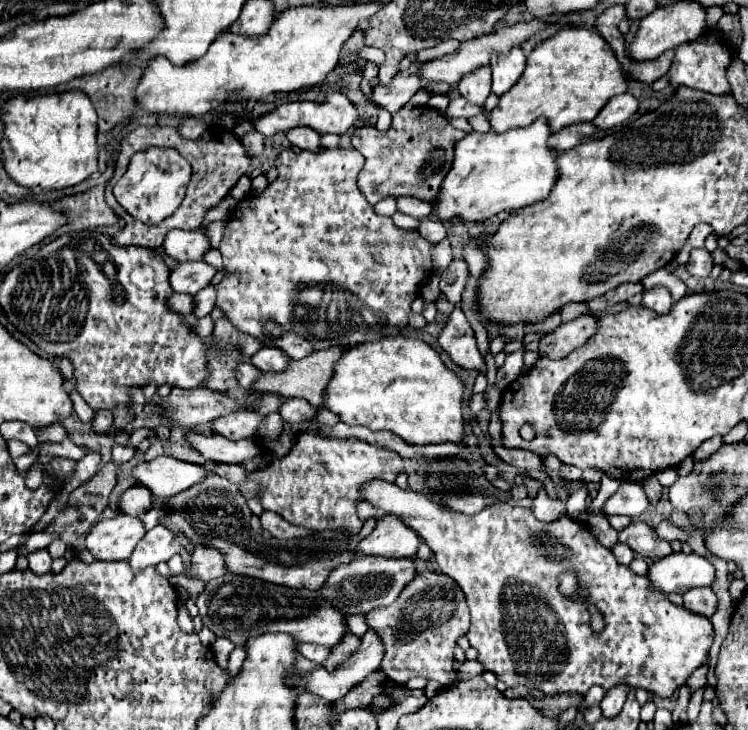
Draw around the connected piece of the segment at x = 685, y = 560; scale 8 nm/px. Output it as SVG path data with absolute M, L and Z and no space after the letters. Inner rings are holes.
M672 553L652 561L646 577L652 587L664 595L686 593L694 587L706 587L714 581L714 567L696 553Z

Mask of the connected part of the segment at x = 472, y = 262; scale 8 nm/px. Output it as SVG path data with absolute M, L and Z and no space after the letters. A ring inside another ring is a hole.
M470 239L468 245L464 247L464 253L462 253L462 259L466 261L466 265L470 267L470 273L478 279L486 267L486 255L484 251L476 245L476 239Z

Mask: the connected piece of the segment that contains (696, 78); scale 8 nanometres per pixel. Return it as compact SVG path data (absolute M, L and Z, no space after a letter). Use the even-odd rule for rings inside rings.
M708 27L702 37L690 41L690 43L682 43L680 47L674 49L674 53L676 55L674 55L672 67L666 73L672 87L678 89L682 85L686 85L692 89L702 89L702 91L712 93L712 95L730 95L732 93L732 87L726 79L726 71L732 63L732 45L726 39L720 41L718 29Z

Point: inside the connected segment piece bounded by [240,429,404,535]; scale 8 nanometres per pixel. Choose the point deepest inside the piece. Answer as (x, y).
(317, 485)

